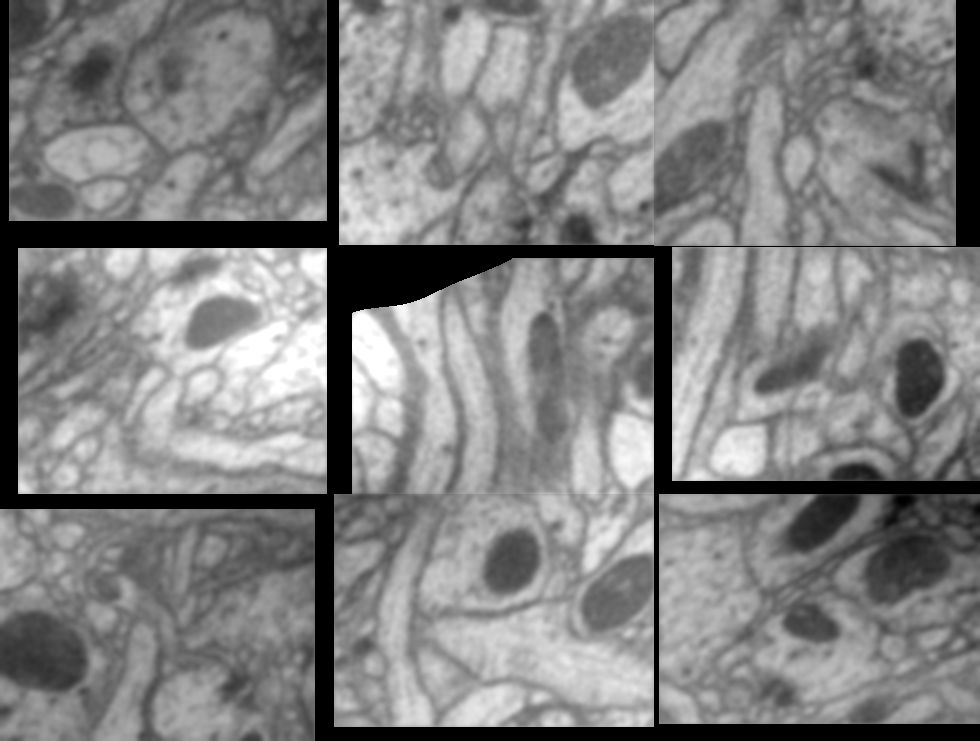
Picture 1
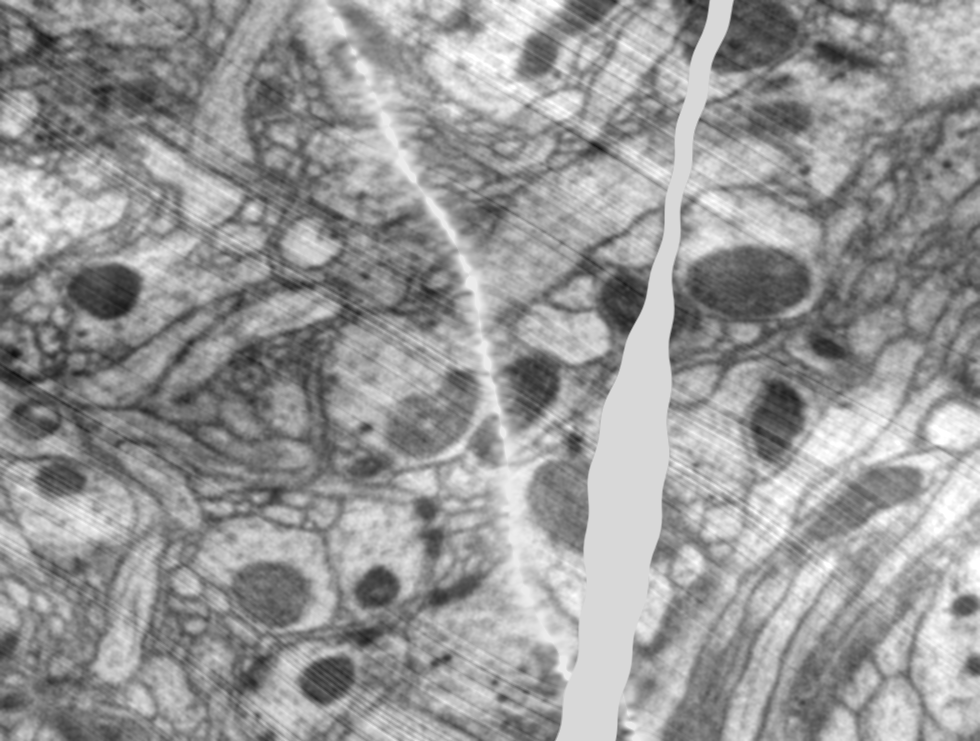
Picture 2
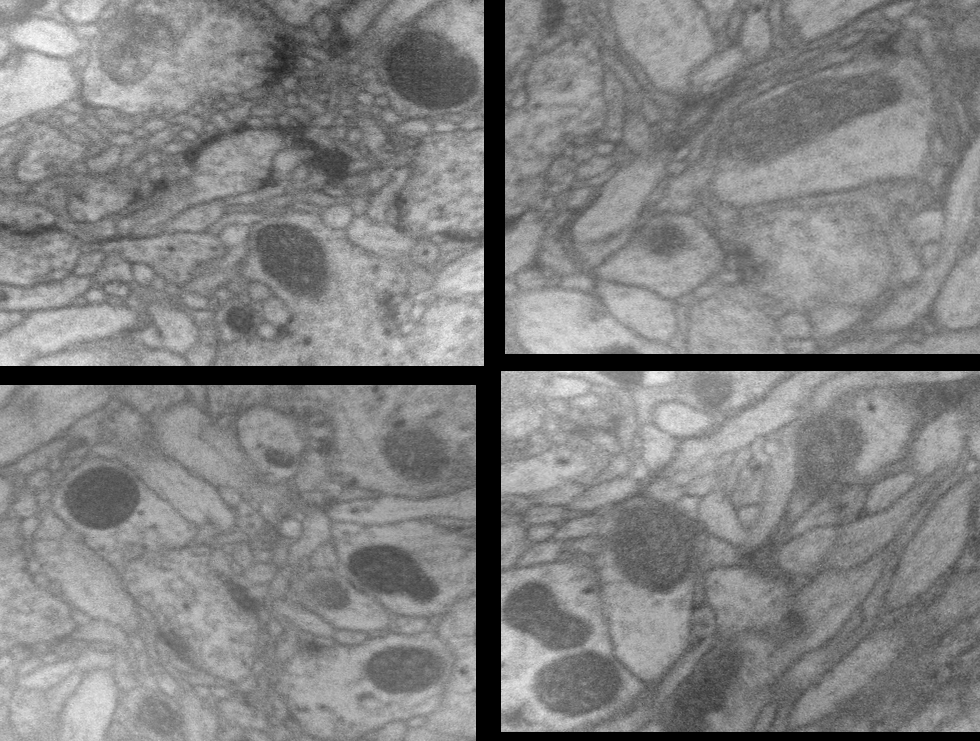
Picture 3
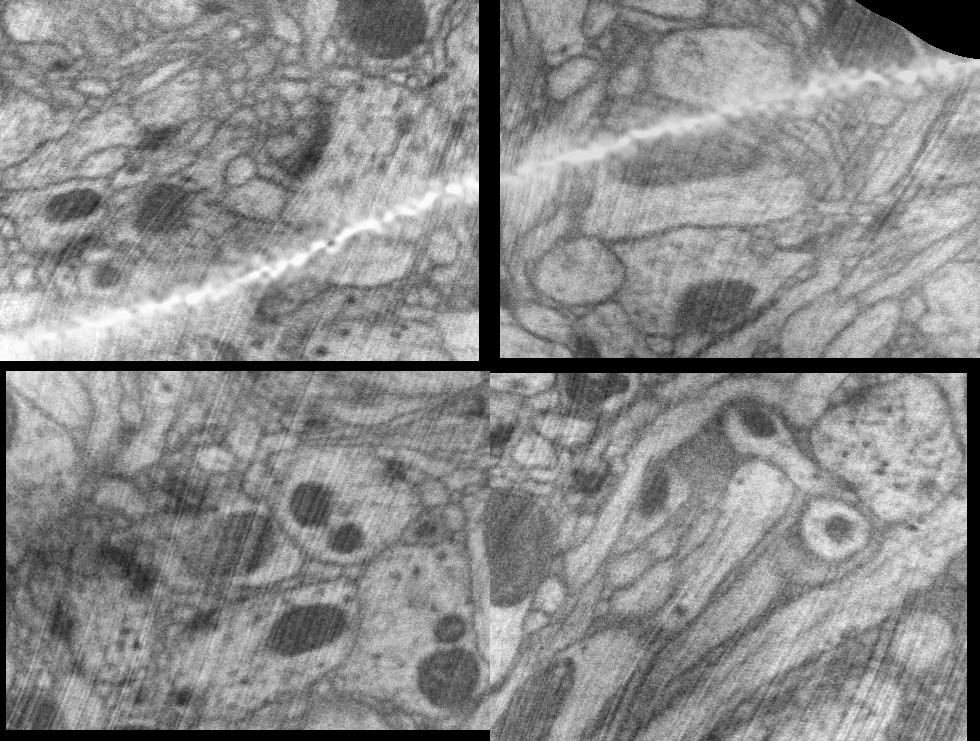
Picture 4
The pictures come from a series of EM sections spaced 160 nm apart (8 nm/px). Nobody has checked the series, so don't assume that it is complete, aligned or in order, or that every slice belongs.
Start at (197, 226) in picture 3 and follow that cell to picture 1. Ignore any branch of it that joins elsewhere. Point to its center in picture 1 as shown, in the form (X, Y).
(201, 387)

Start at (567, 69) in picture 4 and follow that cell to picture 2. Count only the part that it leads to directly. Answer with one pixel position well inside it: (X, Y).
(566, 104)

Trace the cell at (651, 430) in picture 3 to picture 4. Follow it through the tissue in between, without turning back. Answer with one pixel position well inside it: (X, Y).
(532, 450)

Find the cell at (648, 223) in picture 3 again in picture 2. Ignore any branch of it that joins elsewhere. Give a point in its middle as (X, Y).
(637, 249)

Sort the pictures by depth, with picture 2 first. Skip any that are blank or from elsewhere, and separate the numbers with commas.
2, 1, 4, 3

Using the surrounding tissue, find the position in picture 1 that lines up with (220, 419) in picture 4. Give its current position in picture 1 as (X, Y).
(945, 668)

